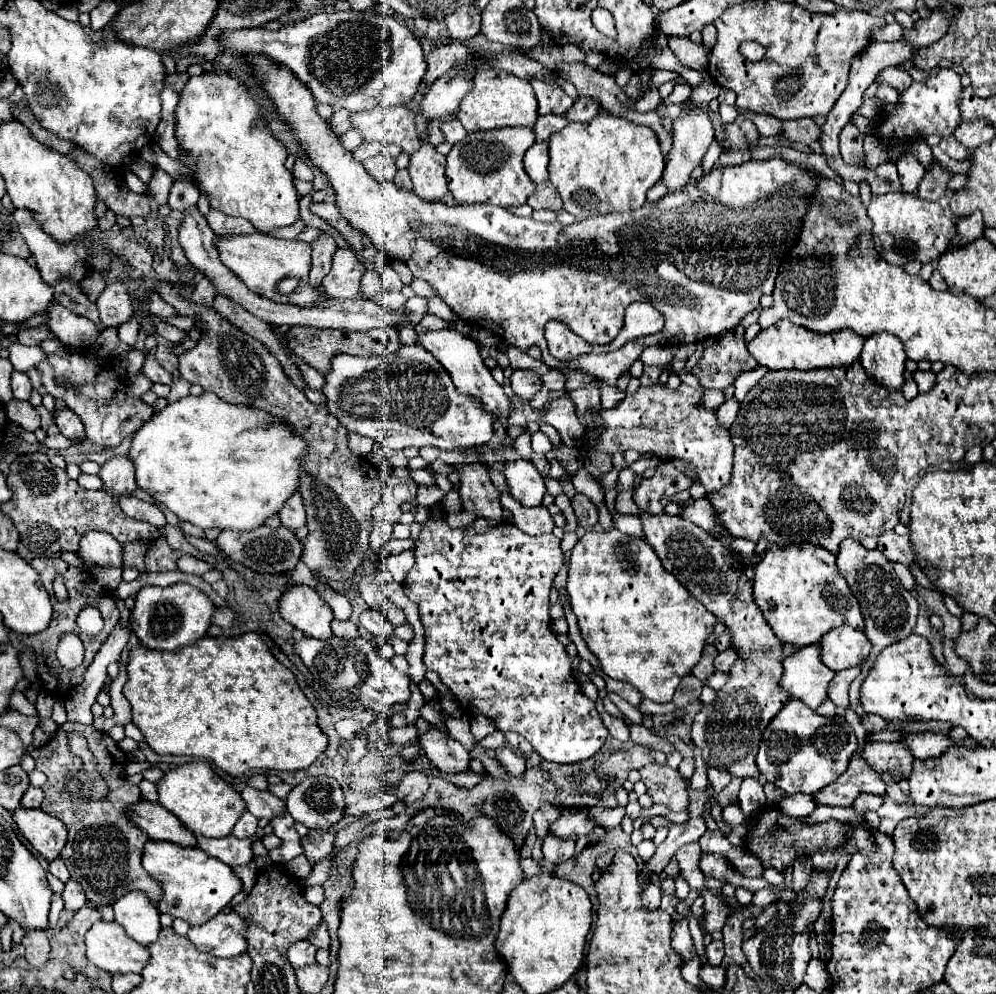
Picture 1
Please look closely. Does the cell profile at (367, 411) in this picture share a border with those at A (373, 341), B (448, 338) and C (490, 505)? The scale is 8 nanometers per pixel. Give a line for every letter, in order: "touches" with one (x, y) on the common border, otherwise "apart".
A: touches (356, 355)
B: touches (453, 382)
C: touches (442, 449)

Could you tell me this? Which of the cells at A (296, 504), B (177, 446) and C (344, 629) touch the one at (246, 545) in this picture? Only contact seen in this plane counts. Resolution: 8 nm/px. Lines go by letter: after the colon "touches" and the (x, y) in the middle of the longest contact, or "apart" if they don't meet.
A: touches (288, 528)
B: touches (242, 530)
C: apart

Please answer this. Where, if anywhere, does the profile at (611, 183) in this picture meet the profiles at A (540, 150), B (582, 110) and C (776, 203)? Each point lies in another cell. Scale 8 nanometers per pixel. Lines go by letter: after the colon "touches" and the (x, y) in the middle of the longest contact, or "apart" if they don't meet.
A: touches (549, 160)
B: touches (586, 121)
C: touches (612, 212)

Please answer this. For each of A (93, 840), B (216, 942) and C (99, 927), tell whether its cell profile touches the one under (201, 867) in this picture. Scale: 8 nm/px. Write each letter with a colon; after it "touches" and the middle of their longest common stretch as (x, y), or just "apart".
A: touches (148, 873)
B: touches (209, 918)
C: apart

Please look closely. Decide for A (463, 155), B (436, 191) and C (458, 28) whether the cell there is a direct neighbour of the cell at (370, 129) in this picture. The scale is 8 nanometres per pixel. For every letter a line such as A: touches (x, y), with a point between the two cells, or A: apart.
A: apart
B: touches (416, 132)
C: apart

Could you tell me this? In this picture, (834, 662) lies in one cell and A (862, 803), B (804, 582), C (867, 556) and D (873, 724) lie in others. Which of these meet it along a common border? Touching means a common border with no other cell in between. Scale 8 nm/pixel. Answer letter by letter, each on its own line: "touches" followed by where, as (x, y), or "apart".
A: apart
B: touches (839, 626)
C: touches (871, 645)
D: apart

